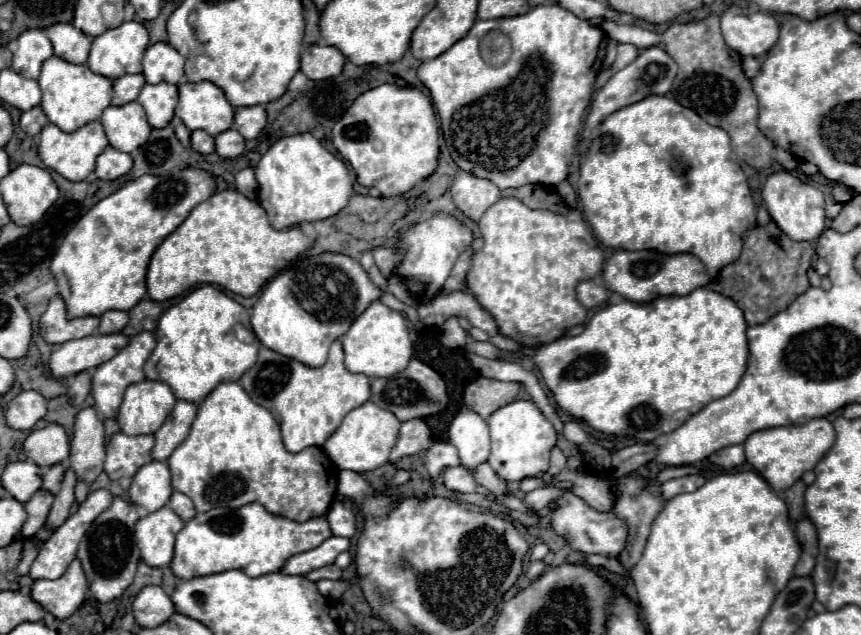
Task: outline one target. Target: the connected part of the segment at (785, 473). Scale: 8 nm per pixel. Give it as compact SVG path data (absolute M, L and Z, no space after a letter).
M812 419L806 425L792 425L792 427L774 427L752 433L744 441L746 461L768 481L768 485L780 493L796 483L806 471L812 471L820 457L832 447L836 433L828 419Z

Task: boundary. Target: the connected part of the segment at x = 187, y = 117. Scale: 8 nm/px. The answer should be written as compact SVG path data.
M210 81L184 83L180 89L180 101L176 115L184 125L194 131L202 129L210 135L218 135L234 125L234 109L228 105L224 91Z

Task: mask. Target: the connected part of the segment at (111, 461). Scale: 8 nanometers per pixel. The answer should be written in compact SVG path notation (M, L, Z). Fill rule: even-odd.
M114 433L106 445L104 471L110 479L134 477L136 471L150 463L150 451L154 447L154 435L130 437L124 433Z

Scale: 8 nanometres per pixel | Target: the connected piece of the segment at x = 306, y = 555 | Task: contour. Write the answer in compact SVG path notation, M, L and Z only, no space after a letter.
M330 537L326 539L322 545L318 545L316 549L298 553L294 557L288 559L288 563L284 565L282 573L288 575L306 575L308 571L332 565L334 559L338 557L338 553L348 551L350 549L350 539L348 537Z

